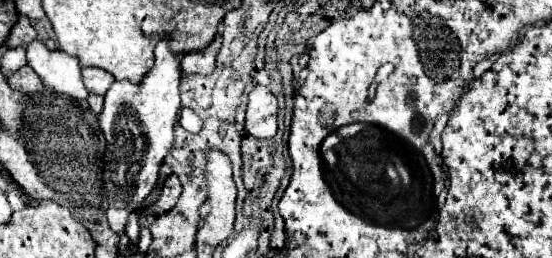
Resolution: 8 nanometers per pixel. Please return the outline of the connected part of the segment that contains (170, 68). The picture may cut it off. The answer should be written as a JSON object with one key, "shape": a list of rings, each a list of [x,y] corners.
{"shape":[[[165,37],[155,49],[155,65],[147,71],[141,83],[115,81],[105,93],[105,105],[99,115],[101,131],[107,141],[103,181],[109,199],[107,221],[119,235],[125,233],[127,215],[135,211],[157,185],[163,159],[173,147],[173,125],[177,123],[181,107],[179,63],[181,57],[171,51],[171,37]]]}

